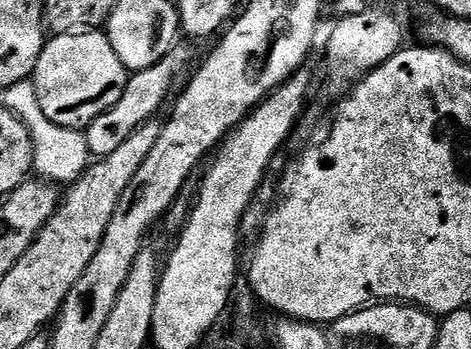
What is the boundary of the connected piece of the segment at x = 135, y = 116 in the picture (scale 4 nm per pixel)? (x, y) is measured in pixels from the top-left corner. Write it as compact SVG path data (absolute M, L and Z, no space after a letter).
M177 45L170 53L166 53L166 57L162 57L162 61L158 61L158 65L150 65L150 69L142 69L129 74L128 84L118 105L114 105L106 113L99 115L84 131L92 156L96 159L105 159L110 153L114 153L114 149L118 149L118 145L122 145L122 141L126 141L126 137L130 137L130 133L134 133L134 129L138 129L144 123L153 122L174 79L187 65L188 51L183 45Z

